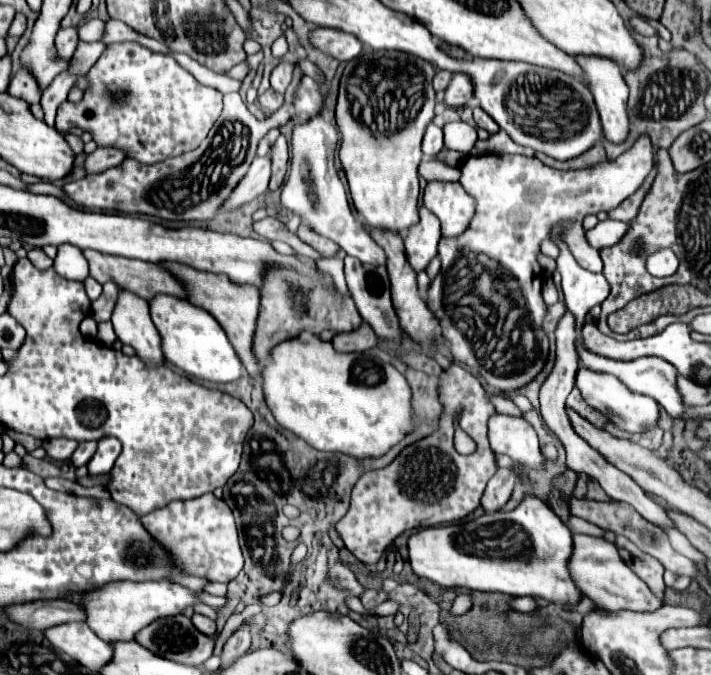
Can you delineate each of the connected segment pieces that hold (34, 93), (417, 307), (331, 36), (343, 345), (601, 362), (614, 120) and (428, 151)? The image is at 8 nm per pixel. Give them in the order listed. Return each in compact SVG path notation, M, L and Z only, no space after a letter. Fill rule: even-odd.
M20 68L14 74L8 92L12 92L12 96L20 96L22 100L28 100L28 104L40 102L40 96L42 96L42 90L40 90L38 82L28 68Z
M366 226L366 232L386 250L388 256L388 274L390 274L390 284L392 284L392 300L394 300L394 308L396 314L400 318L400 326L418 342L426 342L434 338L434 332L438 330L438 320L430 314L426 302L420 298L418 294L418 286L416 286L416 272L412 270L412 266L408 264L406 252L404 252L404 244L402 244L402 236L384 228L372 228Z
M314 28L308 34L308 42L340 62L352 60L362 52L362 42L356 36L334 28Z
M362 322L362 326L352 332L342 332L332 338L334 348L340 352L364 352L368 348L374 348L376 342L378 336L366 322Z
M578 344L578 352L580 352L580 364L582 366L598 370L598 372L612 372L628 388L632 388L632 392L640 392L644 396L654 398L658 404L662 404L668 410L670 416L678 418L682 414L682 398L680 398L680 394L676 390L678 370L672 368L672 364L668 364L666 360L660 360L660 358L654 358L654 356L646 356L646 358L632 360L632 362L618 362L618 360L610 360L610 358L604 358L604 356L596 356L596 354L588 352L588 350L584 350L580 344Z
M574 56L578 66L582 68L582 80L588 82L588 88L594 96L594 102L600 112L600 122L604 130L604 138L612 144L622 142L628 136L628 116L626 116L626 100L628 100L628 86L622 78L620 64L616 60L604 56Z
M430 124L426 128L426 134L424 134L424 140L422 140L422 152L424 152L424 158L432 158L434 154L438 154L442 148L444 148L444 140L442 140L442 128L438 128L436 124Z

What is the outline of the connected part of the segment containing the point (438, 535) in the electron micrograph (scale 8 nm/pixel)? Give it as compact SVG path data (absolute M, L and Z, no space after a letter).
M526 494L512 512L482 514L468 522L422 528L408 540L408 564L418 578L432 580L442 588L534 596L552 604L574 604L580 598L568 574L570 554L572 532L534 494Z

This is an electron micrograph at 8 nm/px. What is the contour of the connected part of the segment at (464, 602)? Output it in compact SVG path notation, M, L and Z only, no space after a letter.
M460 594L456 597L452 607L452 615L460 616L468 612L472 607L472 599L467 594Z

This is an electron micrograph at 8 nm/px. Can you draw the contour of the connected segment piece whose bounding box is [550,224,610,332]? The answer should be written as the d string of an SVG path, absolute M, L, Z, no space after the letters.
M560 224L550 230L550 240L560 248L560 256L556 258L556 268L562 274L562 290L564 290L564 302L568 310L578 320L578 332L584 324L584 316L588 308L602 304L602 300L610 292L610 284L602 274L592 274L584 268L580 268L568 250L568 246L562 240Z

